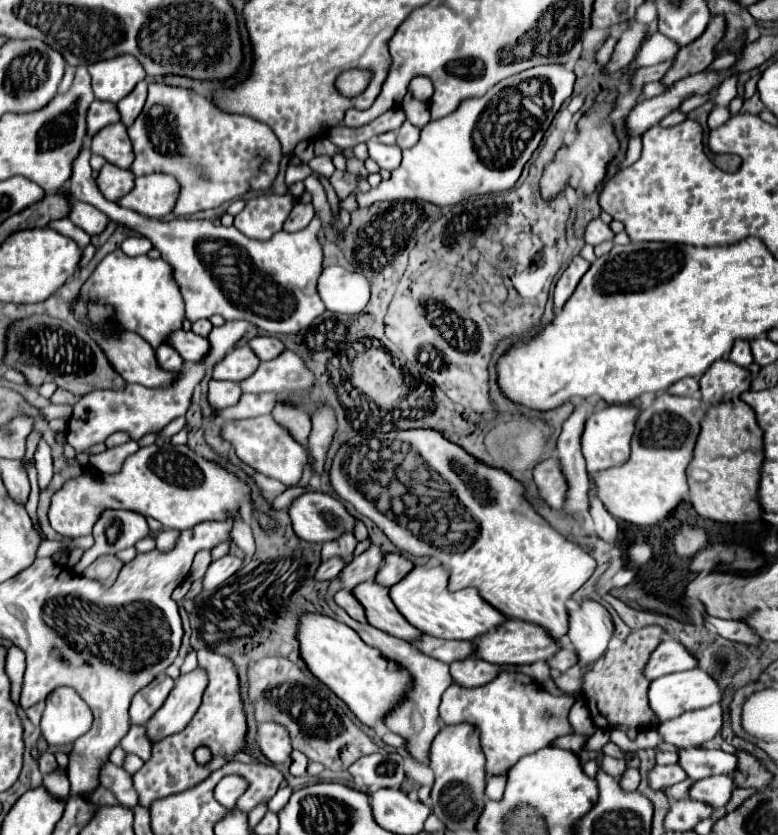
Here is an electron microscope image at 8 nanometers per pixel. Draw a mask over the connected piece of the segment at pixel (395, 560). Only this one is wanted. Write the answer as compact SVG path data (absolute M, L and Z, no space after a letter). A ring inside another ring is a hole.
M385 553L383 565L377 571L375 581L379 585L393 587L395 583L399 583L409 573L409 569L413 569L413 563L409 559L405 559L401 553Z

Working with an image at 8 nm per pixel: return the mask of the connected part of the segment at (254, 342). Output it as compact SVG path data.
M269 335L251 339L251 341L249 341L249 347L253 349L253 353L255 353L261 361L269 361L269 359L277 357L277 355L285 349L285 345L283 345L277 337L269 337Z

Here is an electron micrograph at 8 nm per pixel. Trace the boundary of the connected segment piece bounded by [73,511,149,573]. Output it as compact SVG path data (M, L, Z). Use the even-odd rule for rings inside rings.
M105 511L93 527L93 547L85 551L85 555L73 567L73 571L81 573L99 555L109 555L133 547L139 539L147 535L149 527L143 515L133 511Z

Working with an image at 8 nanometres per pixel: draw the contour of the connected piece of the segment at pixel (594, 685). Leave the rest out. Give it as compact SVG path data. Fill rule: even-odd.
M657 625L631 631L631 635L617 649L609 649L603 661L595 669L583 675L585 681L583 695L587 701L587 709L593 717L593 723L597 727L611 729L625 723L633 729L641 729L641 727L659 725L659 719L653 715L647 703L649 681L643 677L641 669L647 663L651 651L661 643L661 637L663 637L663 629Z

